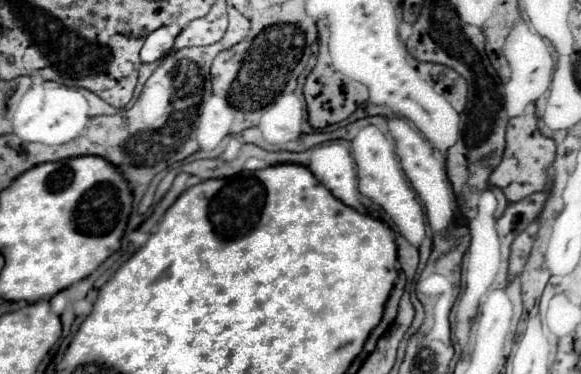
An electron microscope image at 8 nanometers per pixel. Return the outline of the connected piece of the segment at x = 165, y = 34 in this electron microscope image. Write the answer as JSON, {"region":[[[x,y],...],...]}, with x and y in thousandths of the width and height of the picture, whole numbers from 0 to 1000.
{"region":[[[287,70],[270,75],[260,86],[243,128],[243,160],[246,166],[274,166],[301,118],[301,96],[291,86]]]}

